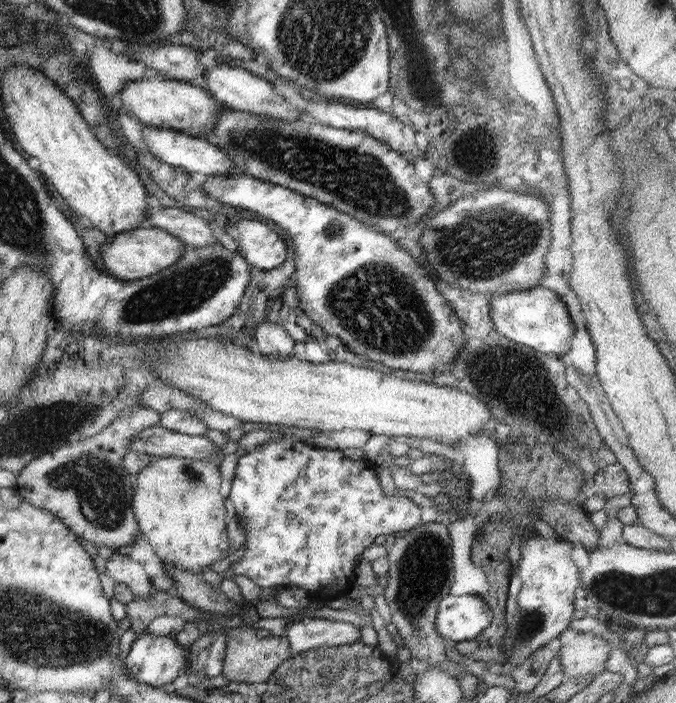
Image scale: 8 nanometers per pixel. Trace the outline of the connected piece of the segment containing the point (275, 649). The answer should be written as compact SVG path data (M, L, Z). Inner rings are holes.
M230 628L226 633L226 650L222 666L222 676L236 682L266 683L272 672L294 655L286 634L279 637L258 638L252 628Z

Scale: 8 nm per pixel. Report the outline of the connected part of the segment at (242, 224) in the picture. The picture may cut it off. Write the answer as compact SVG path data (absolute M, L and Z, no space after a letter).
M244 218L230 220L226 232L238 243L249 268L274 270L288 258L286 242L264 222Z

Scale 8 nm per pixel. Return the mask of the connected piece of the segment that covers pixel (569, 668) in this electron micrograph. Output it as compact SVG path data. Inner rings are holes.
M568 627L558 638L562 646L557 652L566 678L589 677L607 670L611 649L608 640L600 633L583 633Z

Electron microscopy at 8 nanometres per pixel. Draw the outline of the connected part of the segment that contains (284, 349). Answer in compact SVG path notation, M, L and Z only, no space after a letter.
M260 322L254 332L254 341L264 356L290 358L294 355L295 340L274 322Z

